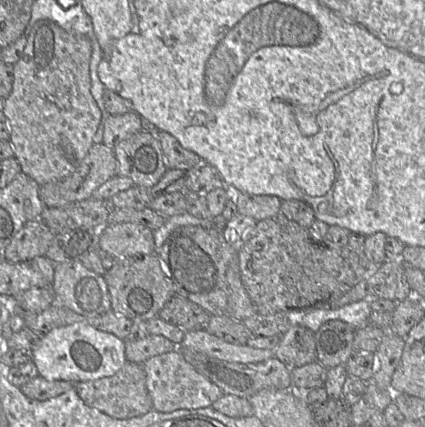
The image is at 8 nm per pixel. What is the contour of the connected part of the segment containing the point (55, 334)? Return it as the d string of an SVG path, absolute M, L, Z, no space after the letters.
M87 320L52 329L31 351L40 376L71 383L113 376L127 361L125 340L94 328Z

